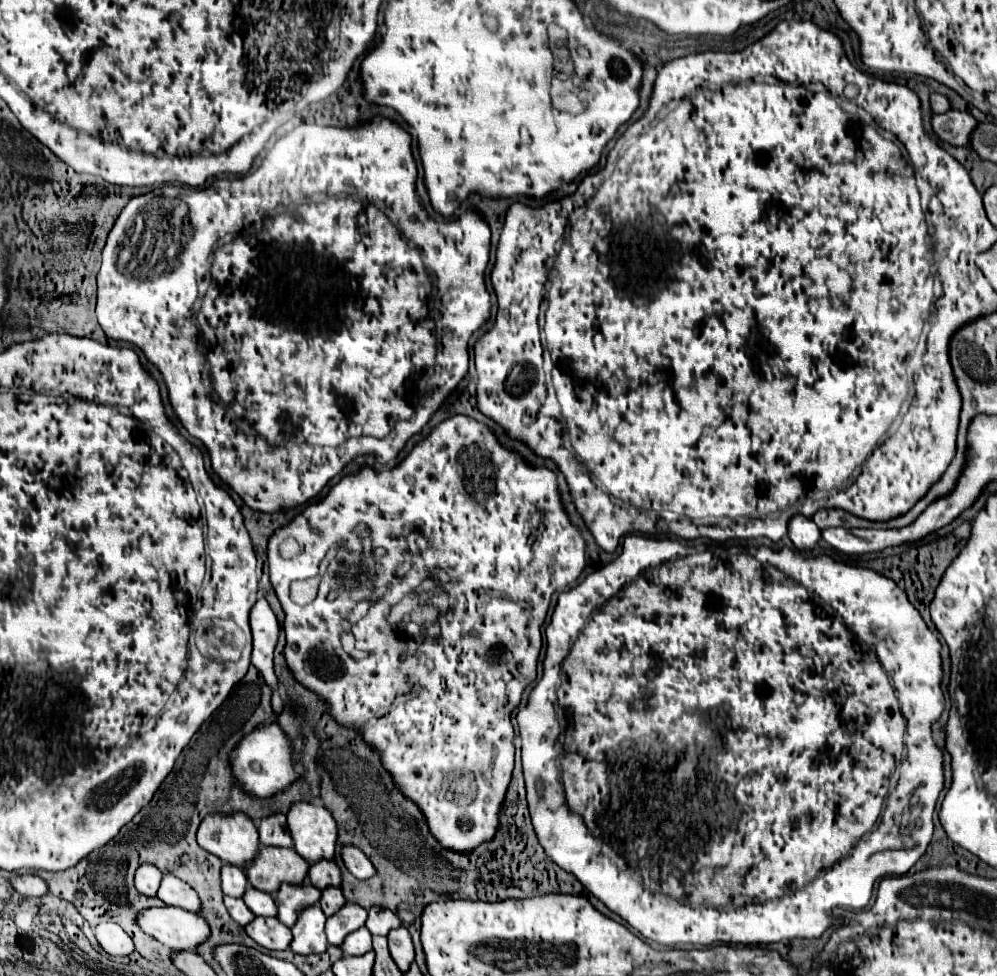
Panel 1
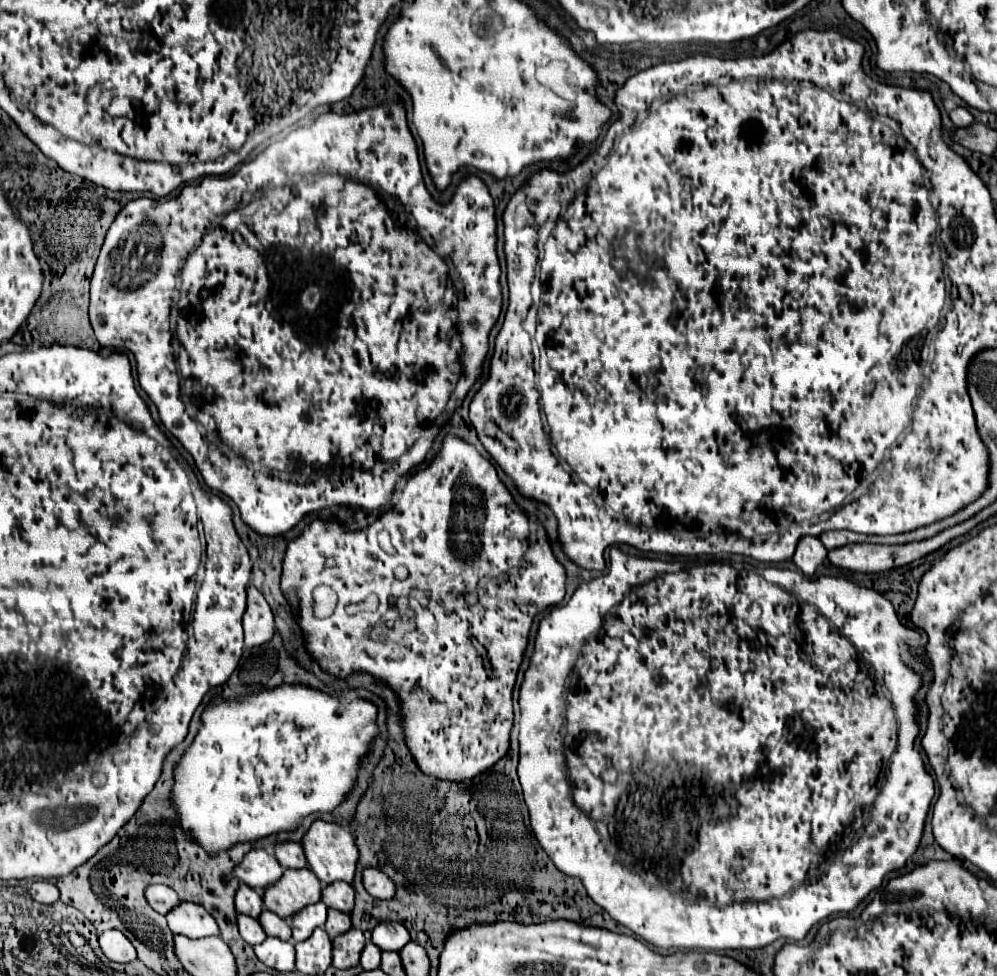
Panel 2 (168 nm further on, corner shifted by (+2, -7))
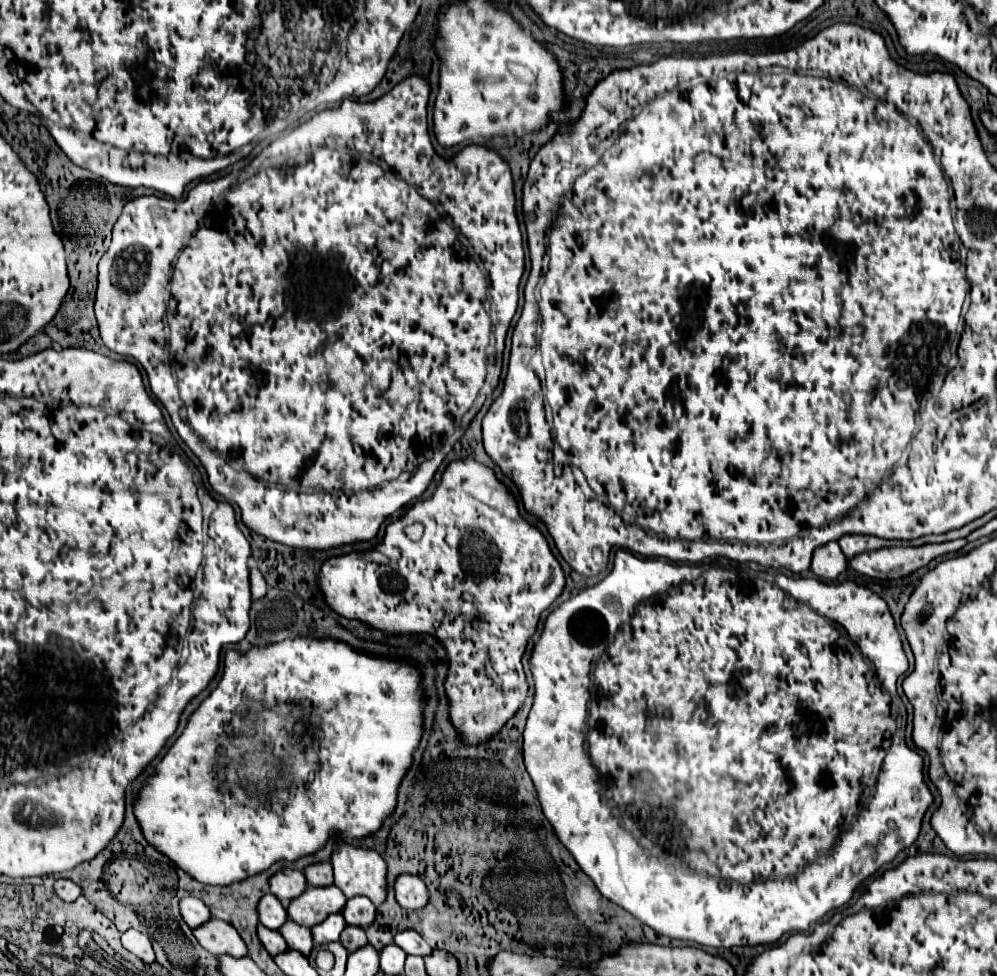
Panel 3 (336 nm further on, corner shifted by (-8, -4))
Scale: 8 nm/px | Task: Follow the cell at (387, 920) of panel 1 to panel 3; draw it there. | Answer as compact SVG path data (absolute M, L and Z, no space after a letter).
M402 930L394 936L396 946L400 946L406 954L414 954L414 956L428 956L432 952L432 948L428 946L428 942L416 932L416 930Z

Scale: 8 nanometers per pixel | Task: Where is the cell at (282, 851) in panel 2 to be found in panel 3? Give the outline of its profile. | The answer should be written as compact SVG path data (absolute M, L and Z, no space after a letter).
M314 862L304 868L304 876L310 886L328 886L334 882L330 862Z

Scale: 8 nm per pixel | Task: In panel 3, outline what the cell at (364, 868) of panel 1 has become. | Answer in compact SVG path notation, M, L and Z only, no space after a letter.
M400 874L396 878L394 896L396 896L396 902L406 910L424 908L424 904L428 902L428 892L426 892L424 882L410 874Z

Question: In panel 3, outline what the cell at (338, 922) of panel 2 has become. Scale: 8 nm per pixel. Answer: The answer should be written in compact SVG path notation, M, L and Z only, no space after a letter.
M346 926L344 932L340 934L340 942L342 942L342 946L348 952L354 952L356 948L364 946L368 940L366 940L366 934L364 934L362 928L358 928L358 926Z

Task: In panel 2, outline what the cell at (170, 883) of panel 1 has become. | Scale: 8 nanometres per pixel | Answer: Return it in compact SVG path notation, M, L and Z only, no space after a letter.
M182 901L166 915L166 919L176 935L188 935L190 939L220 935L214 917L202 905L196 903Z

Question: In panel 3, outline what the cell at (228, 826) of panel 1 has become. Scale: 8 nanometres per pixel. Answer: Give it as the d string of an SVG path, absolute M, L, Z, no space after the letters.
M282 868L280 872L274 872L268 880L270 884L270 892L280 898L280 900L292 900L296 896L300 896L300 892L304 892L306 888L306 878L300 870L294 868Z

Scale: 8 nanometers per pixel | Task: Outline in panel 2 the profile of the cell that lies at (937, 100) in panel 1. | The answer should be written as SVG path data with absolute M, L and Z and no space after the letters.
M956 107L954 111L950 111L950 119L954 121L956 127L970 127L974 123L974 117L968 109L964 107Z

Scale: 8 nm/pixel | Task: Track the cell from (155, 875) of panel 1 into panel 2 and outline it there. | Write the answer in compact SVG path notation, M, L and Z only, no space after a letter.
M150 885L146 889L146 899L148 899L150 907L154 911L158 911L160 915L166 915L168 911L172 911L176 907L176 903L180 903L180 897L176 895L176 891L166 885Z

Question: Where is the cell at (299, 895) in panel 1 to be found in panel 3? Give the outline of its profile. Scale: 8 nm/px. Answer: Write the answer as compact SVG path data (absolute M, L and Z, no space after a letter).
M330 914L324 922L316 924L312 928L312 938L314 938L314 944L320 946L320 944L328 944L328 942L336 942L340 938L340 932L344 930L346 922L342 918L342 914Z

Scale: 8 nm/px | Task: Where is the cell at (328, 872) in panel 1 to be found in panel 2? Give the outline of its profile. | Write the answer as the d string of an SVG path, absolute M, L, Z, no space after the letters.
M342 881L332 883L332 885L324 887L322 901L330 909L338 909L342 913L350 913L354 909L354 889L352 889L352 885L342 883Z

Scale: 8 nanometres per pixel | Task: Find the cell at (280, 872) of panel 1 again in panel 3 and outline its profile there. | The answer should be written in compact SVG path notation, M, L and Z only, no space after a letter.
M334 884L308 886L298 898L292 898L286 912L290 920L294 920L296 924L312 928L314 924L324 920L324 916L332 912L340 912L344 904L346 904L346 896L342 896L342 892Z

